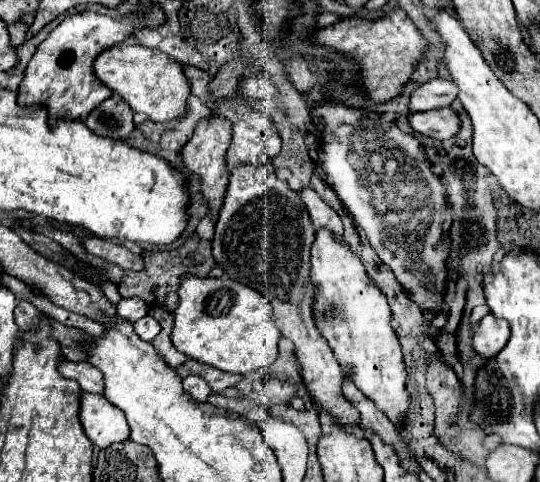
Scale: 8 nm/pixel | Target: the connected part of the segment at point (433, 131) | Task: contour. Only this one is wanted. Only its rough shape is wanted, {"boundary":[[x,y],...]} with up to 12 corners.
{"boundary":[[452,108],[414,112],[416,132],[448,140],[460,130]]}

